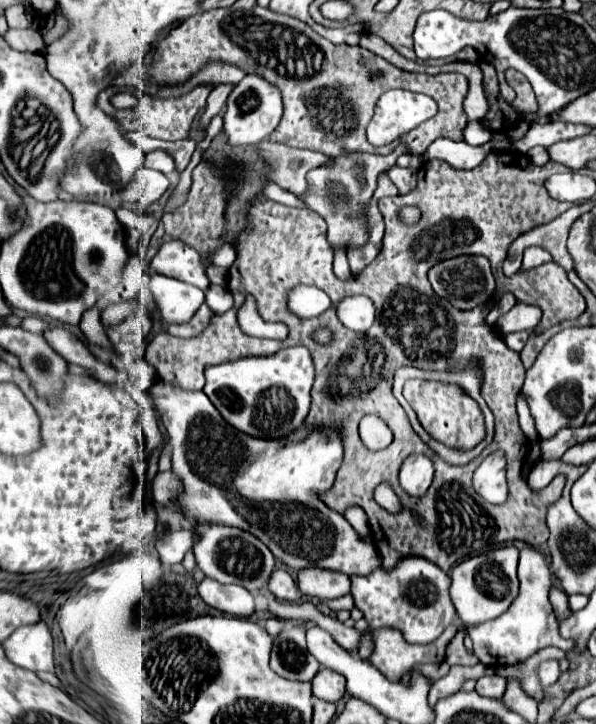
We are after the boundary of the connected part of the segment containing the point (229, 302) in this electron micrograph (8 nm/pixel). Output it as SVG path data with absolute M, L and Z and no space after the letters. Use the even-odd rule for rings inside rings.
M209 287L207 289L207 299L205 303L215 311L215 313L225 313L227 309L233 307L233 295L229 293L227 287Z

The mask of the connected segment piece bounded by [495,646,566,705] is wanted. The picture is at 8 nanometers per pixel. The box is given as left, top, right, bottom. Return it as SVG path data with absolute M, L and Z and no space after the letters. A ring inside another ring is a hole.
M549 646L545 647L525 661L517 663L517 665L505 665L505 667L497 667L495 673L505 677L505 679L515 679L521 683L523 691L537 701L537 705L545 699L545 693L543 693L543 687L539 683L539 677L537 676L537 669L540 664L548 659L560 661L566 654L561 649Z

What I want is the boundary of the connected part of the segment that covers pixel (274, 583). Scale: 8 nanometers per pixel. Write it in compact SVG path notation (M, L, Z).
M275 569L269 577L269 591L279 599L279 601L297 601L301 597L301 591L297 589L293 577L283 571Z

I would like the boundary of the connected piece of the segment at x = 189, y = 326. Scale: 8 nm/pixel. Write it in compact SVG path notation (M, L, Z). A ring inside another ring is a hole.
M203 303L197 313L193 315L193 319L185 325L177 325L177 327L169 327L167 331L175 337L181 337L181 339L191 339L191 337L199 337L209 325L211 325L211 319L213 319L213 311Z

